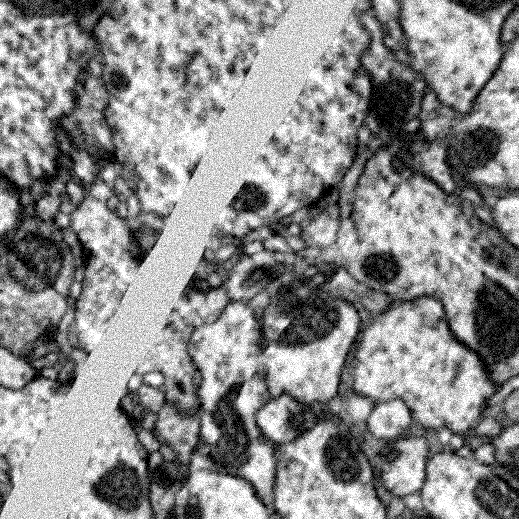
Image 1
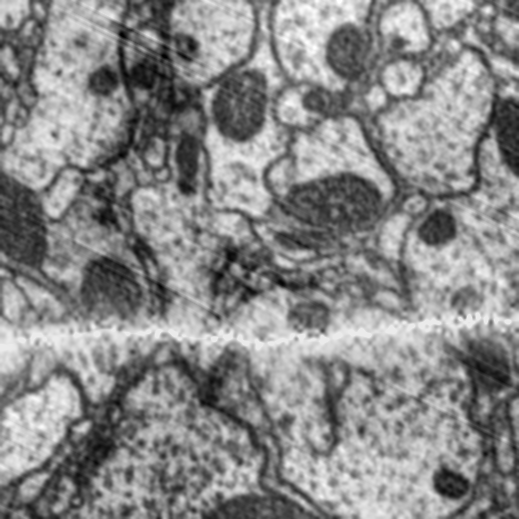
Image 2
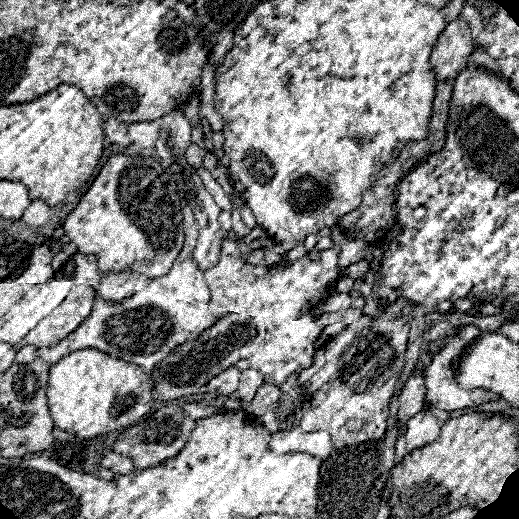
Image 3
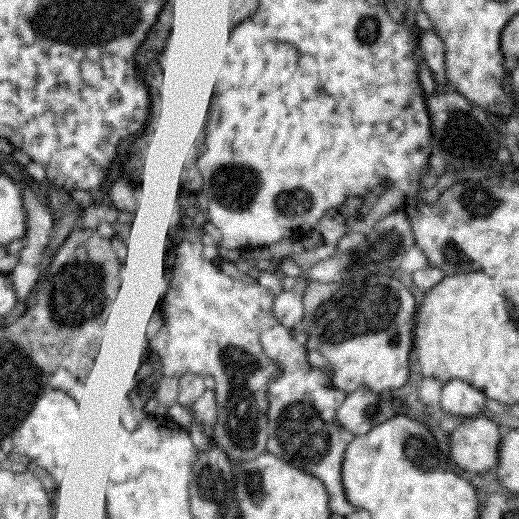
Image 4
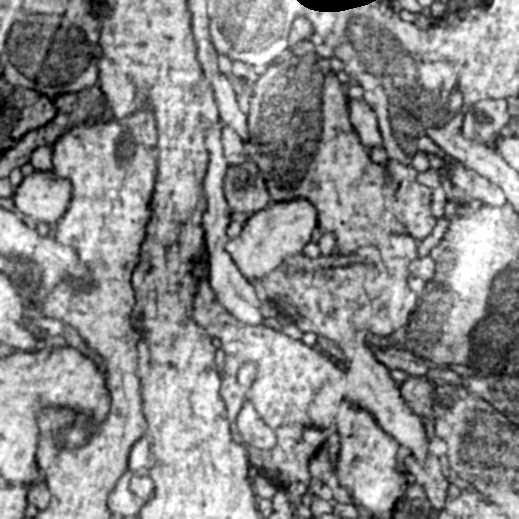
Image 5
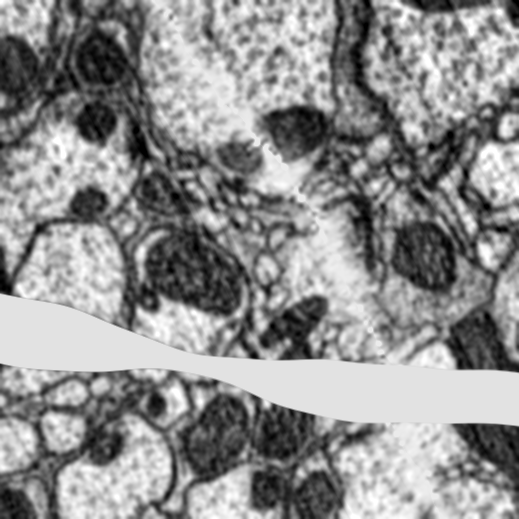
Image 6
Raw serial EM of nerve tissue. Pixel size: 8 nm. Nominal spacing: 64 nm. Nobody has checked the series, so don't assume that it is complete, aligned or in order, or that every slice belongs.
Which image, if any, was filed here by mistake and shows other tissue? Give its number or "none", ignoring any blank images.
5

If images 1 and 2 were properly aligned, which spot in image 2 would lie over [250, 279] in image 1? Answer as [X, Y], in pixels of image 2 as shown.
[285, 240]

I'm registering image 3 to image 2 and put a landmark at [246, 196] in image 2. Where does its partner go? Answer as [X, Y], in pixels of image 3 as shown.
[186, 278]

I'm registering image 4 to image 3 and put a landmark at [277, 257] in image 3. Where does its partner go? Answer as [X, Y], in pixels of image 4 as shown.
[224, 256]

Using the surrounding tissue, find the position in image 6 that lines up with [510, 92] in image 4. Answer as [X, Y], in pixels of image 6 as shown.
[53, 2]

